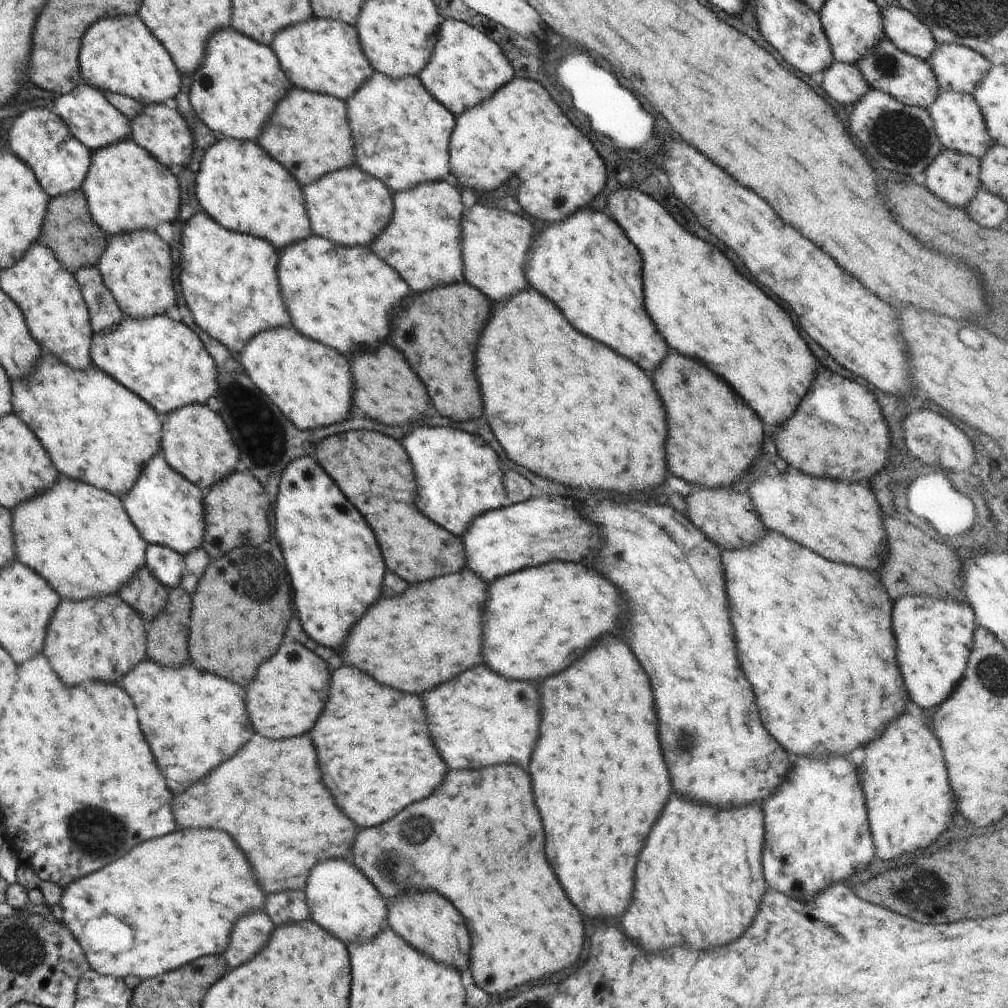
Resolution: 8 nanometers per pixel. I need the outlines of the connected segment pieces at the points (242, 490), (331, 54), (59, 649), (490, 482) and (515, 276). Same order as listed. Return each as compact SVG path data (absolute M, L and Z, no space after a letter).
M234 471L224 481L212 484L204 492L204 537L202 549L210 559L219 558L222 554L238 548L238 546L261 546L268 541L267 510L270 500L262 484L250 473Z
M314 15L306 22L284 26L284 30L274 34L270 47L291 85L342 101L352 98L374 72L362 51L355 26L342 20Z
M118 593L76 602L62 600L47 630L48 646L43 647L44 654L52 658L52 666L56 666L56 674L60 674L60 678L64 678L68 686L80 686L86 680L104 680L118 684L132 668L135 669L146 659L146 628L134 609Z
M449 425L444 428L418 426L402 438L418 482L418 510L432 522L462 538L472 521L485 512L511 505L503 485L503 470L496 452L480 438Z
M478 202L471 207L465 207L460 220L464 282L480 290L492 304L506 301L520 290L529 288L528 280L524 276L524 264L536 232L534 226L518 214L490 206L484 207Z

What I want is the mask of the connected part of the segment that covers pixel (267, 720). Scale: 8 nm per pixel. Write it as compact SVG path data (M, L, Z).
M285 640L276 654L258 666L252 684L245 689L246 711L253 730L272 739L293 738L312 730L324 710L330 674L327 664L306 646Z

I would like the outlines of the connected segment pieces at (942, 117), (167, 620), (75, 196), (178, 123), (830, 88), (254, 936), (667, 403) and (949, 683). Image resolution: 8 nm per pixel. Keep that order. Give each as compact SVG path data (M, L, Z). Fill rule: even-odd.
M940 89L938 98L932 102L932 106L927 111L932 118L934 130L942 148L982 159L982 156L988 152L988 148L994 145L988 136L982 112L972 95Z
M181 586L167 590L168 600L164 609L151 619L148 630L148 657L162 666L182 666L190 663L187 650L188 624L190 624L191 607L193 606L191 595Z
M82 189L62 194L57 198L50 198L50 208L47 210L43 227L40 243L54 252L56 259L72 274L76 270L84 269L84 266L95 266L103 257L109 240L106 232L92 219Z
M162 103L146 104L136 118L131 119L131 138L151 152L163 166L186 166L194 154L194 140L192 133L186 126L184 118L172 108Z
M832 62L817 78L830 98L847 107L871 90L858 67L851 63Z
M263 910L244 914L234 924L228 950L222 954L223 958L232 968L252 960L266 946L275 926Z
M670 350L666 354L666 360L654 370L652 380L668 414L666 464L674 476L699 487L728 488L739 481L762 456L760 453L766 448L763 441L765 434L762 420L720 376L710 372L698 360Z
M928 594L906 595L894 601L892 632L896 640L896 660L904 678L904 686L913 707L931 712L955 692L962 681L973 646L973 633L977 628L974 612L966 602L952 598L934 598Z

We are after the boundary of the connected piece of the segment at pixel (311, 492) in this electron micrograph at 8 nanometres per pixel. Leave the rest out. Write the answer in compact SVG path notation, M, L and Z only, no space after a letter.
M310 456L293 459L282 470L274 511L276 540L286 560L285 568L302 629L312 640L339 653L356 620L362 618L380 594L384 595L382 588L387 566L375 534L360 511L344 497L332 478Z

